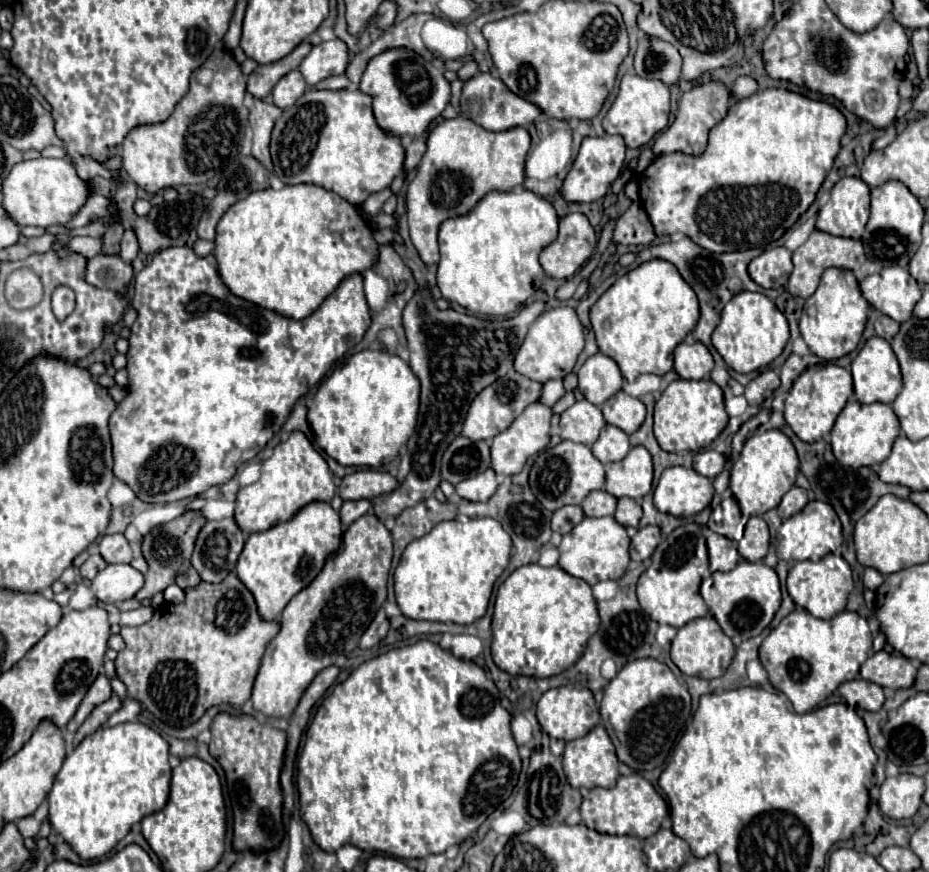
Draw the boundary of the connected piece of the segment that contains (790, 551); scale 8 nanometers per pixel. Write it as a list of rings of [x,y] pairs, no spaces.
[[[811,500],[799,514],[783,520],[777,532],[777,542],[777,556],[783,560],[821,560],[825,554],[837,550],[843,544],[841,522],[827,502]]]

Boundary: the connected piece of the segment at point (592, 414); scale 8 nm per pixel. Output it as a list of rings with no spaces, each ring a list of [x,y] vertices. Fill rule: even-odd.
[[[583,398],[561,414],[561,438],[591,446],[605,424],[601,408]]]

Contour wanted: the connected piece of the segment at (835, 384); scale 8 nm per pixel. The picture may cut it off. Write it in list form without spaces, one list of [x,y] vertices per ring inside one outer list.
[[[821,362],[817,366],[807,368],[793,382],[793,388],[785,400],[785,420],[803,442],[817,442],[833,428],[839,412],[843,410],[851,394],[853,394],[851,372],[837,364]]]

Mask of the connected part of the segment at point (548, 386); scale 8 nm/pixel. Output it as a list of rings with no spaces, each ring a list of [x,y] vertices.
[[[549,380],[545,382],[543,386],[543,394],[541,394],[541,402],[545,406],[553,406],[561,396],[565,394],[565,388],[563,388],[563,380]]]

